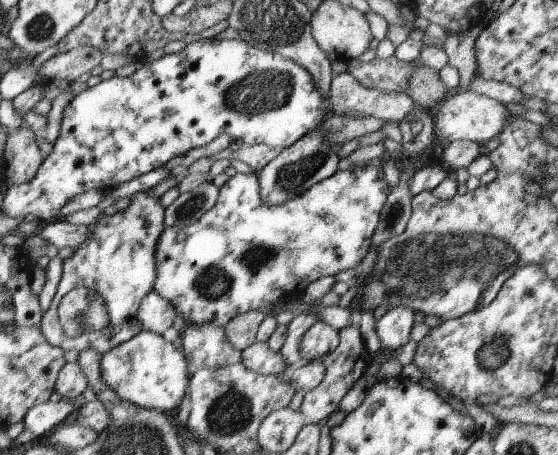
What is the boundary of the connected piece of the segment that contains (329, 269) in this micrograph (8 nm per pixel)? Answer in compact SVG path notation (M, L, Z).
M370 162L366 163L363 167L337 171L329 178L315 183L304 193L295 195L295 197L281 204L264 204L259 193L260 186L256 173L252 173L251 171L248 173L236 173L236 175L233 175L221 185L218 189L218 197L216 198L215 204L206 213L203 213L200 219L184 227L164 227L162 233L159 235L154 248L155 280L152 290L171 305L172 311L177 311L181 314L185 325L212 322L215 325L225 326L238 314L275 305L275 303L284 298L291 298L293 296L299 298L303 295L307 285L310 285L317 279L328 276L334 277L341 271L357 269L368 251L370 240L376 229L388 191L386 190L386 182L380 164L378 162Z

